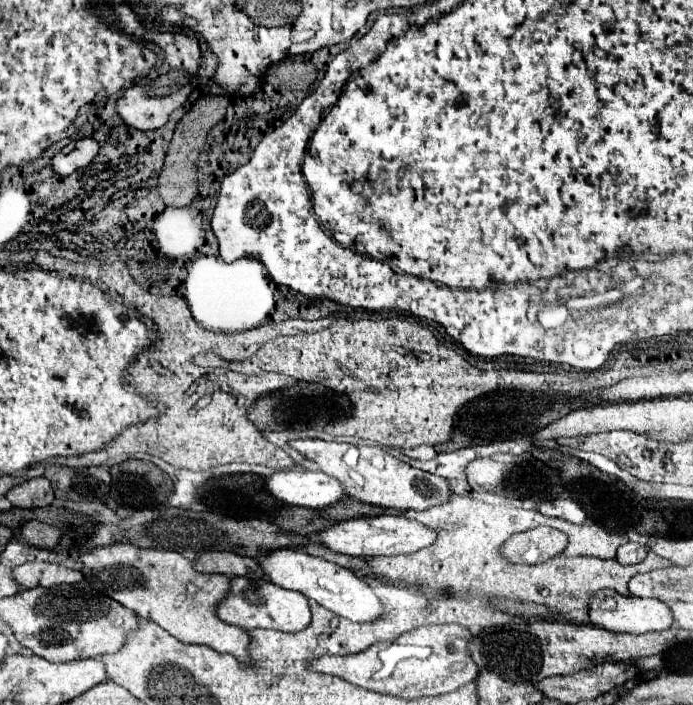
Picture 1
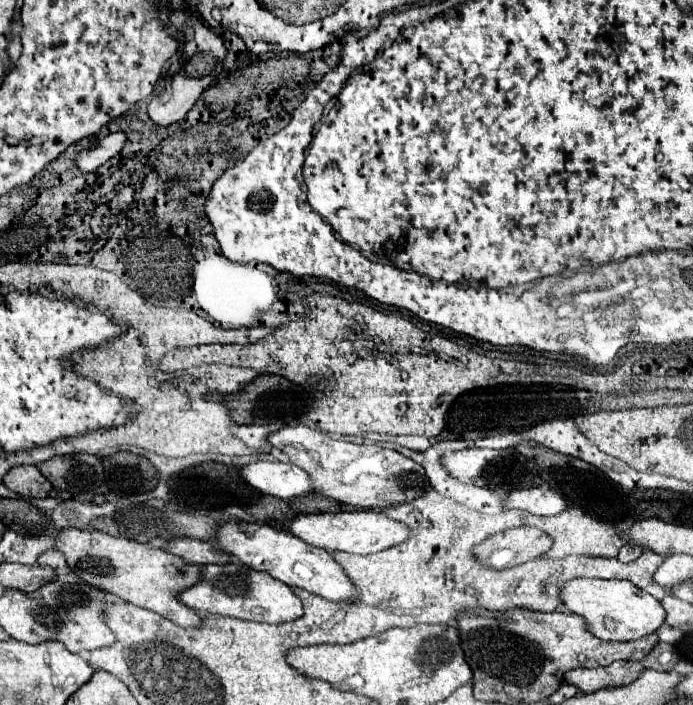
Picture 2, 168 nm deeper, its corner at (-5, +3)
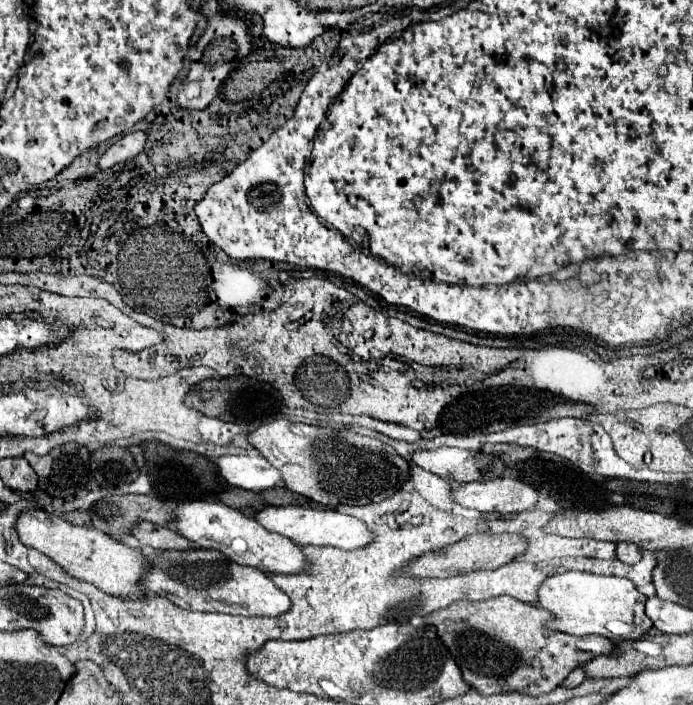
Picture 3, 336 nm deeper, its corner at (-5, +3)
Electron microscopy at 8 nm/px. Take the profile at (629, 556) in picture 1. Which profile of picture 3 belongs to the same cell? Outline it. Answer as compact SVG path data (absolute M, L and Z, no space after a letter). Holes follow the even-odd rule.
M618 542L616 544L616 558L626 562L626 564L634 564L634 562L638 562L642 558L642 552L632 542Z

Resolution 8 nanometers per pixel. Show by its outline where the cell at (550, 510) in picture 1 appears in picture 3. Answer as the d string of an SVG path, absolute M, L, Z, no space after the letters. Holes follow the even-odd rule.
M494 478L486 482L462 482L452 490L452 500L478 512L522 512L538 502L538 492L512 478Z

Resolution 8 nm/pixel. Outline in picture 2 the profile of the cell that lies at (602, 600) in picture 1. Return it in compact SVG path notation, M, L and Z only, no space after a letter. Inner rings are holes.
M576 578L564 584L562 602L570 612L580 614L586 620L588 628L594 632L594 636L602 640L636 640L638 636L656 632L666 618L666 610L654 596L626 580Z

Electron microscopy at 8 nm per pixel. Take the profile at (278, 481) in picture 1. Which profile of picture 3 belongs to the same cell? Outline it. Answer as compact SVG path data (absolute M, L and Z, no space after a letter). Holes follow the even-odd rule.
M258 452L220 456L216 458L216 466L228 484L244 490L260 492L282 482L280 472L276 472L276 468L272 468L272 464L268 464L268 460L264 460L264 456L260 456Z

